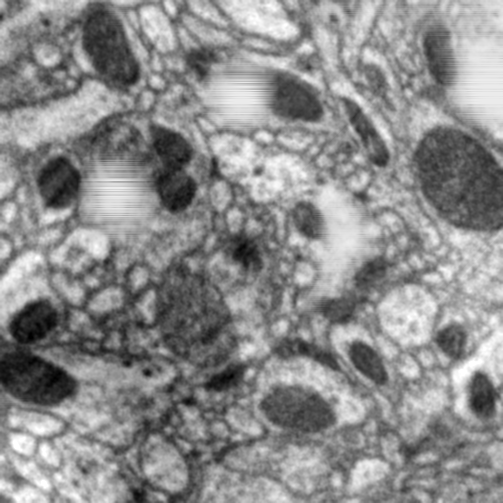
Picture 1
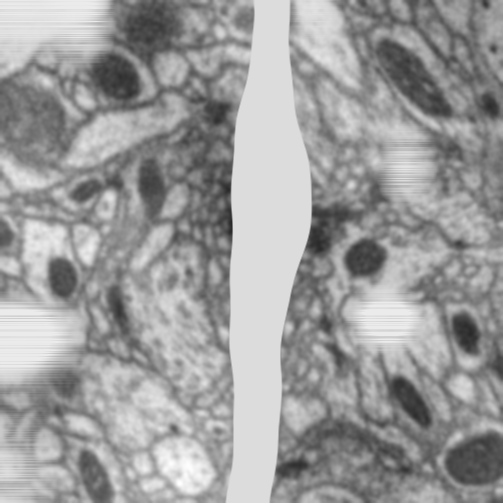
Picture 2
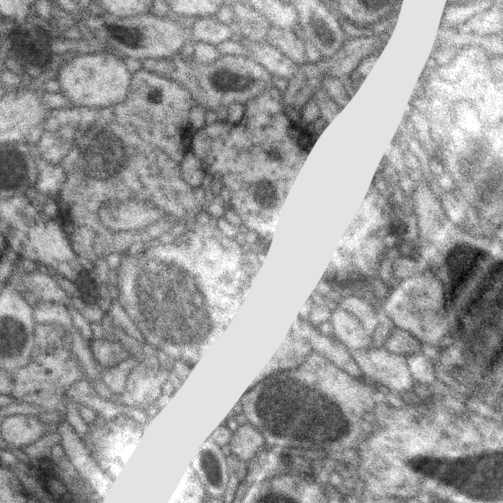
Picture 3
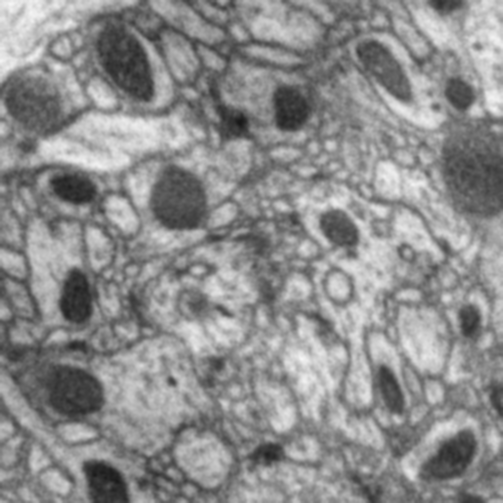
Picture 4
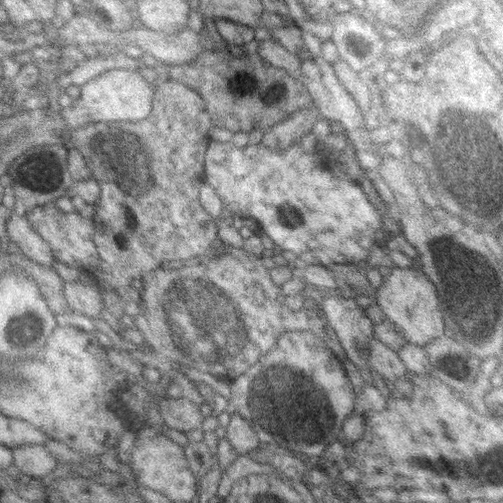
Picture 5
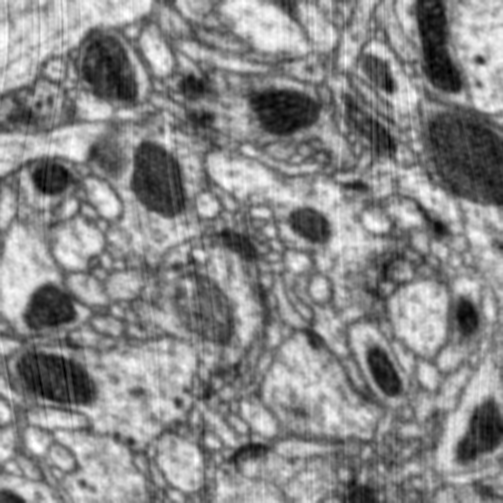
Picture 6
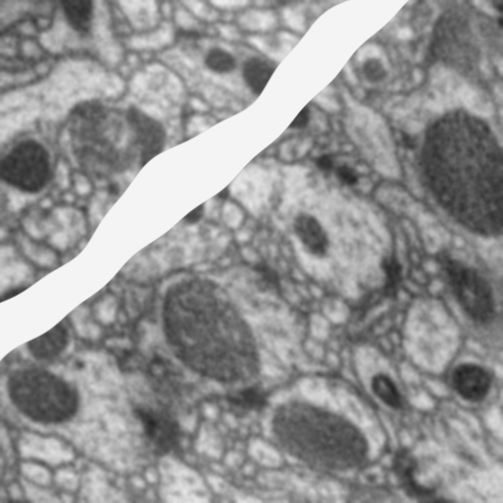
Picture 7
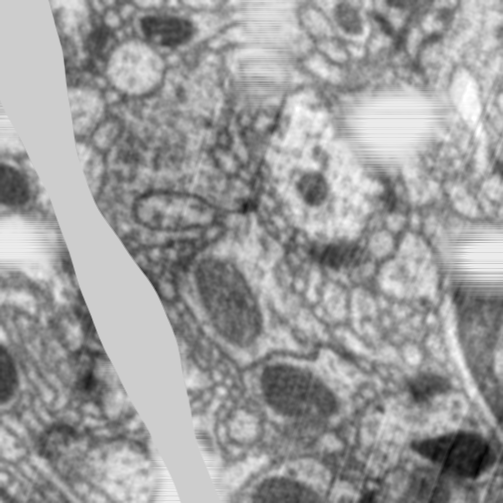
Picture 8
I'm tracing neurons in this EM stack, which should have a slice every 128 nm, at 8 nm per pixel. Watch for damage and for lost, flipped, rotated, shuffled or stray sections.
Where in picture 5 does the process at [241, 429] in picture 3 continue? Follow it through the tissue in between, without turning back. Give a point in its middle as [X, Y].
[243, 439]

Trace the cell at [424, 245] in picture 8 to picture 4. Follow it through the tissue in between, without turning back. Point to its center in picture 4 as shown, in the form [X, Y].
[423, 338]

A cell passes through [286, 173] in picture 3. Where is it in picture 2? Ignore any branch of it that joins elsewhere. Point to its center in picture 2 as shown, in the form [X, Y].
[391, 266]

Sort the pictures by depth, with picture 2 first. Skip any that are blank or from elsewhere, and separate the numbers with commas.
2, 4, 6, 1, 7, 5, 3, 8

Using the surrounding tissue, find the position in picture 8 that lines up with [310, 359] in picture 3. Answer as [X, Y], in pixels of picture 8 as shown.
[309, 345]

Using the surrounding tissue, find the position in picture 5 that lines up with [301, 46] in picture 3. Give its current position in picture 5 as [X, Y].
[321, 50]

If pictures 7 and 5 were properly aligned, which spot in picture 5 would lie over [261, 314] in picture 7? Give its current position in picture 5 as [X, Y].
[249, 290]

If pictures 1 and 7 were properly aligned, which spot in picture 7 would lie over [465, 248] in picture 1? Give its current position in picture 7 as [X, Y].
[479, 260]

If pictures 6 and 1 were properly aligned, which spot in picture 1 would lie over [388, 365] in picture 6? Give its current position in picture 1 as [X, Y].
[381, 366]

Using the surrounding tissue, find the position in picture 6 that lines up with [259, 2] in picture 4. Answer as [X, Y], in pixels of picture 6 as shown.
[263, 22]

